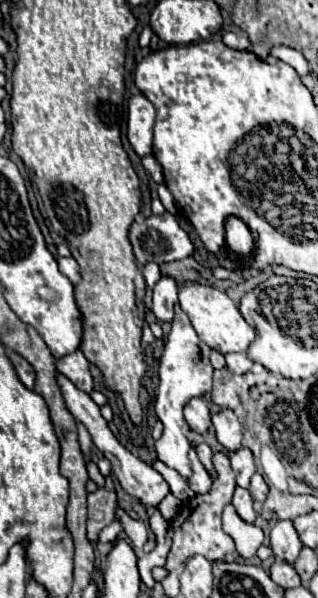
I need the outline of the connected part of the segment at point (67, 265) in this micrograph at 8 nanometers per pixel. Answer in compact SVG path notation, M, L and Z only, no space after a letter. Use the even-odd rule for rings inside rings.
M60 257L58 259L58 265L60 265L60 271L66 273L66 277L70 279L72 285L76 285L80 281L80 269L78 269L78 263L74 261L74 257Z

